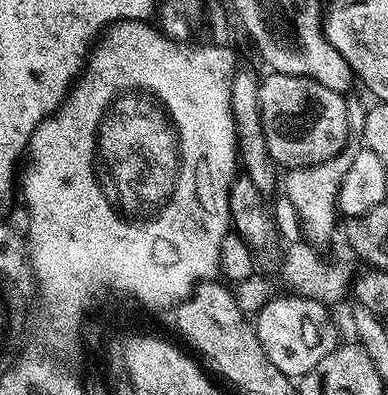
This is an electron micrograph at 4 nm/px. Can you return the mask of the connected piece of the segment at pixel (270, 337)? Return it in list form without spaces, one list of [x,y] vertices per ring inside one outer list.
[[[274,295],[259,308],[257,320],[255,316],[255,327],[267,358],[271,358],[271,362],[275,362],[283,374],[290,378],[300,378],[319,366],[319,362],[323,362],[323,358],[327,358],[327,354],[338,347],[339,339],[337,340],[337,328],[329,317],[330,309],[324,303],[311,297],[286,295]]]

